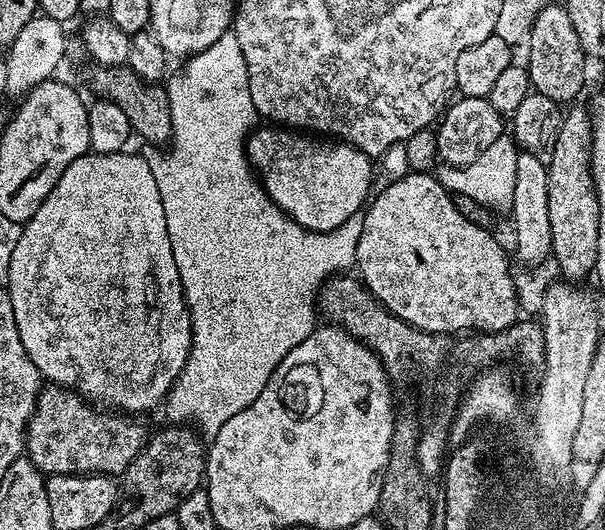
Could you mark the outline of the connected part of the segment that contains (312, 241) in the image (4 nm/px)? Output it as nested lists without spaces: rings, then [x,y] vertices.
[[[231,31],[224,33],[222,39],[218,39],[218,43],[210,43],[210,47],[206,47],[206,51],[194,54],[181,65],[184,66],[176,74],[173,72],[166,81],[168,98],[170,99],[172,140],[163,151],[153,152],[156,154],[151,154],[148,157],[150,167],[154,171],[154,183],[158,183],[162,211],[166,211],[166,231],[170,235],[170,247],[176,250],[175,258],[179,261],[178,275],[182,279],[182,291],[192,320],[190,355],[186,359],[186,367],[182,367],[180,378],[172,384],[172,390],[167,395],[166,410],[168,409],[169,418],[167,420],[169,422],[183,423],[189,427],[195,426],[205,438],[211,439],[216,436],[218,431],[222,431],[222,423],[226,423],[226,419],[238,415],[238,411],[246,411],[246,407],[250,407],[250,403],[254,403],[254,399],[258,399],[258,395],[262,395],[262,387],[266,387],[266,383],[274,375],[278,363],[282,363],[282,359],[286,359],[286,355],[290,351],[294,351],[294,347],[298,347],[298,343],[302,343],[302,339],[306,339],[306,335],[310,335],[317,329],[318,320],[316,321],[316,317],[318,318],[320,286],[329,281],[331,277],[343,274],[355,266],[358,239],[362,239],[364,219],[363,216],[357,215],[349,219],[342,227],[331,229],[328,233],[316,233],[312,229],[302,227],[296,221],[291,221],[272,202],[248,159],[246,142],[257,124],[255,121],[258,121],[258,114],[250,99],[246,59],[242,59],[242,47],[238,47],[235,33]]]

